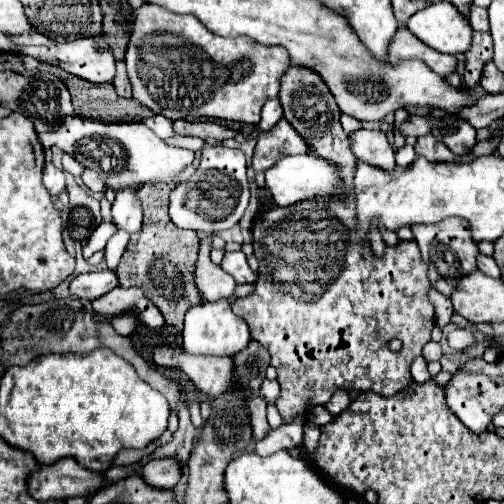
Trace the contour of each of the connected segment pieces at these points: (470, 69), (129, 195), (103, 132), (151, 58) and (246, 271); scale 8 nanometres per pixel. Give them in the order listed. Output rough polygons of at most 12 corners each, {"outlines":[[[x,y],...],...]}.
{"outlines":[[[473,32],[465,52],[463,82],[475,88],[493,58],[489,32]],[[123,188],[113,202],[117,228],[141,230],[139,188]],[[69,116],[43,136],[113,188],[177,178],[193,152],[141,122]],[[133,10],[133,98],[167,120],[259,124],[289,54]],[[225,252],[221,268],[237,284],[253,284],[243,252]]]}

